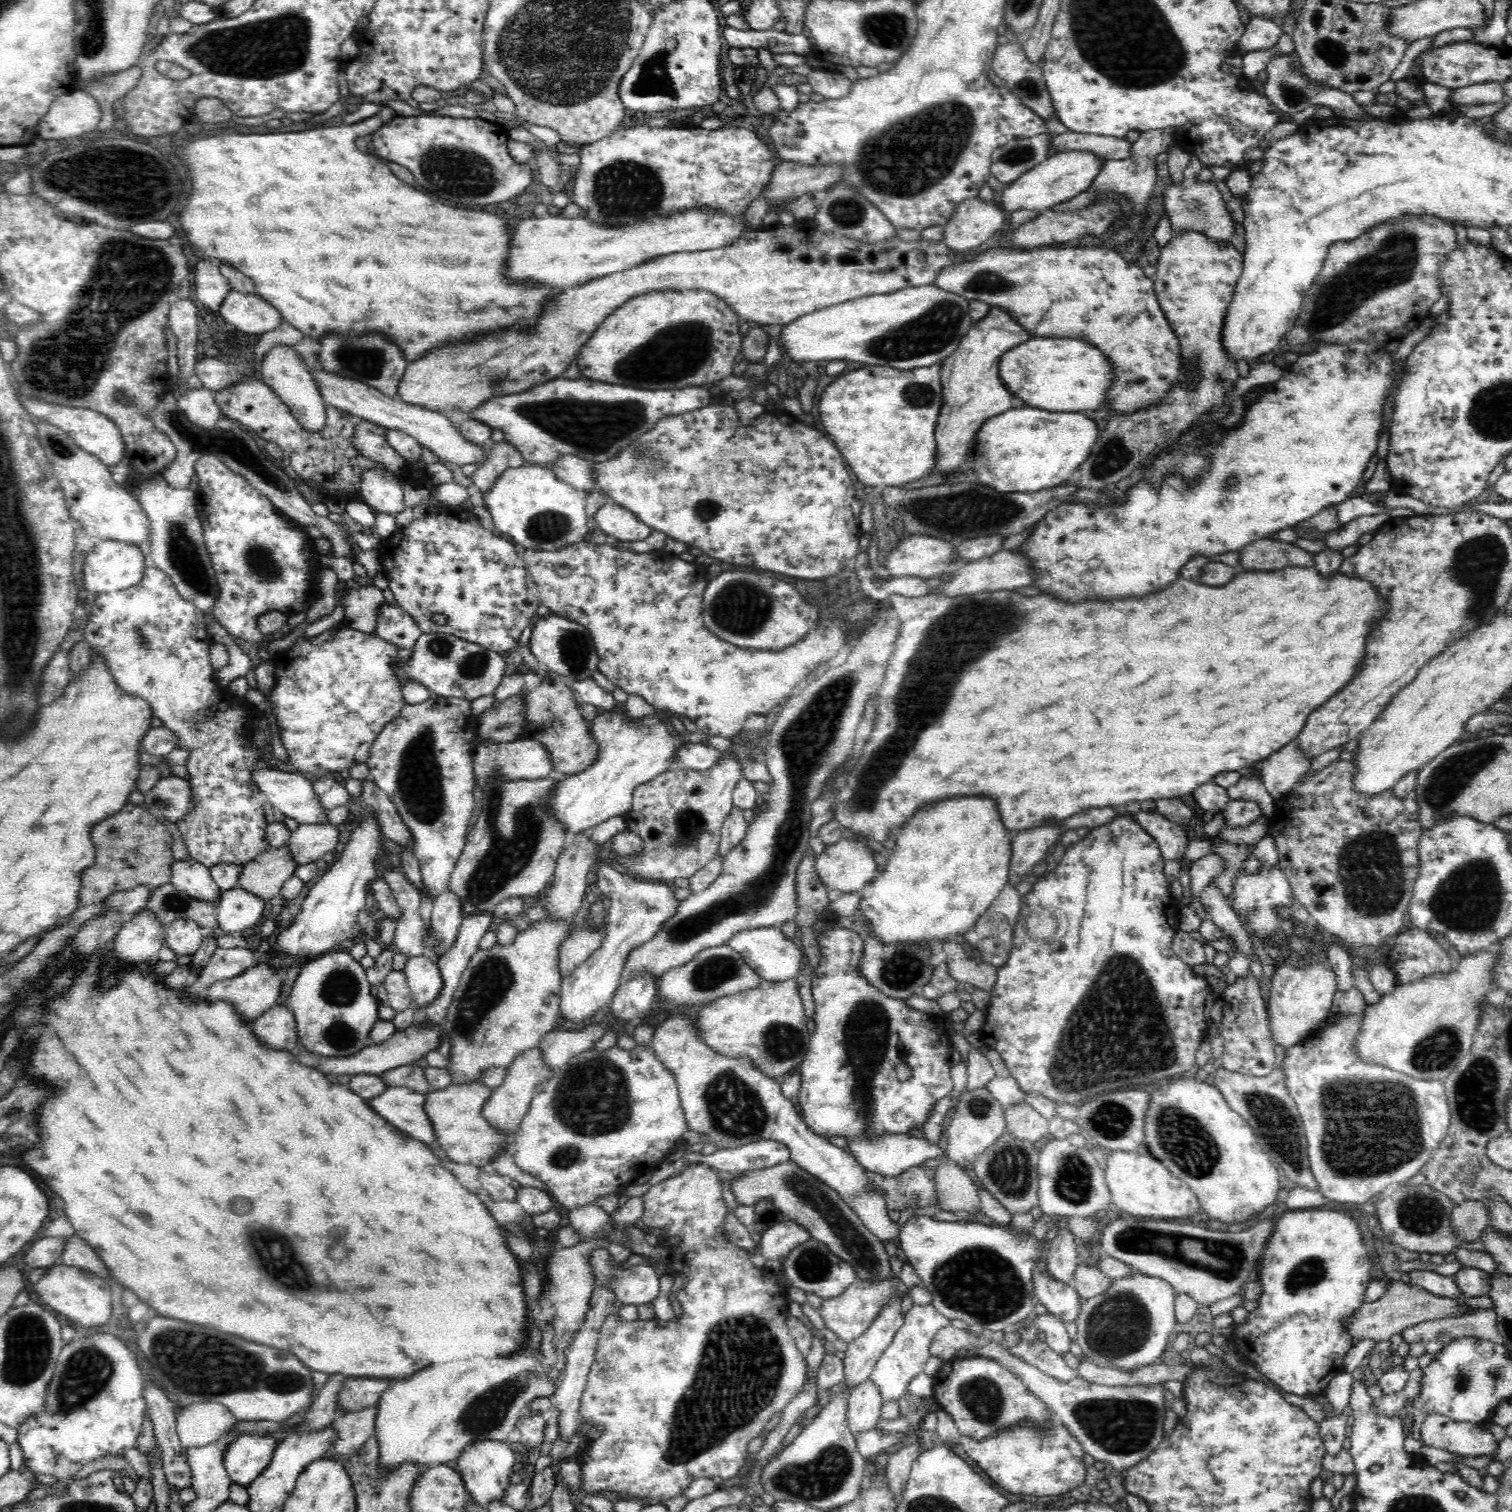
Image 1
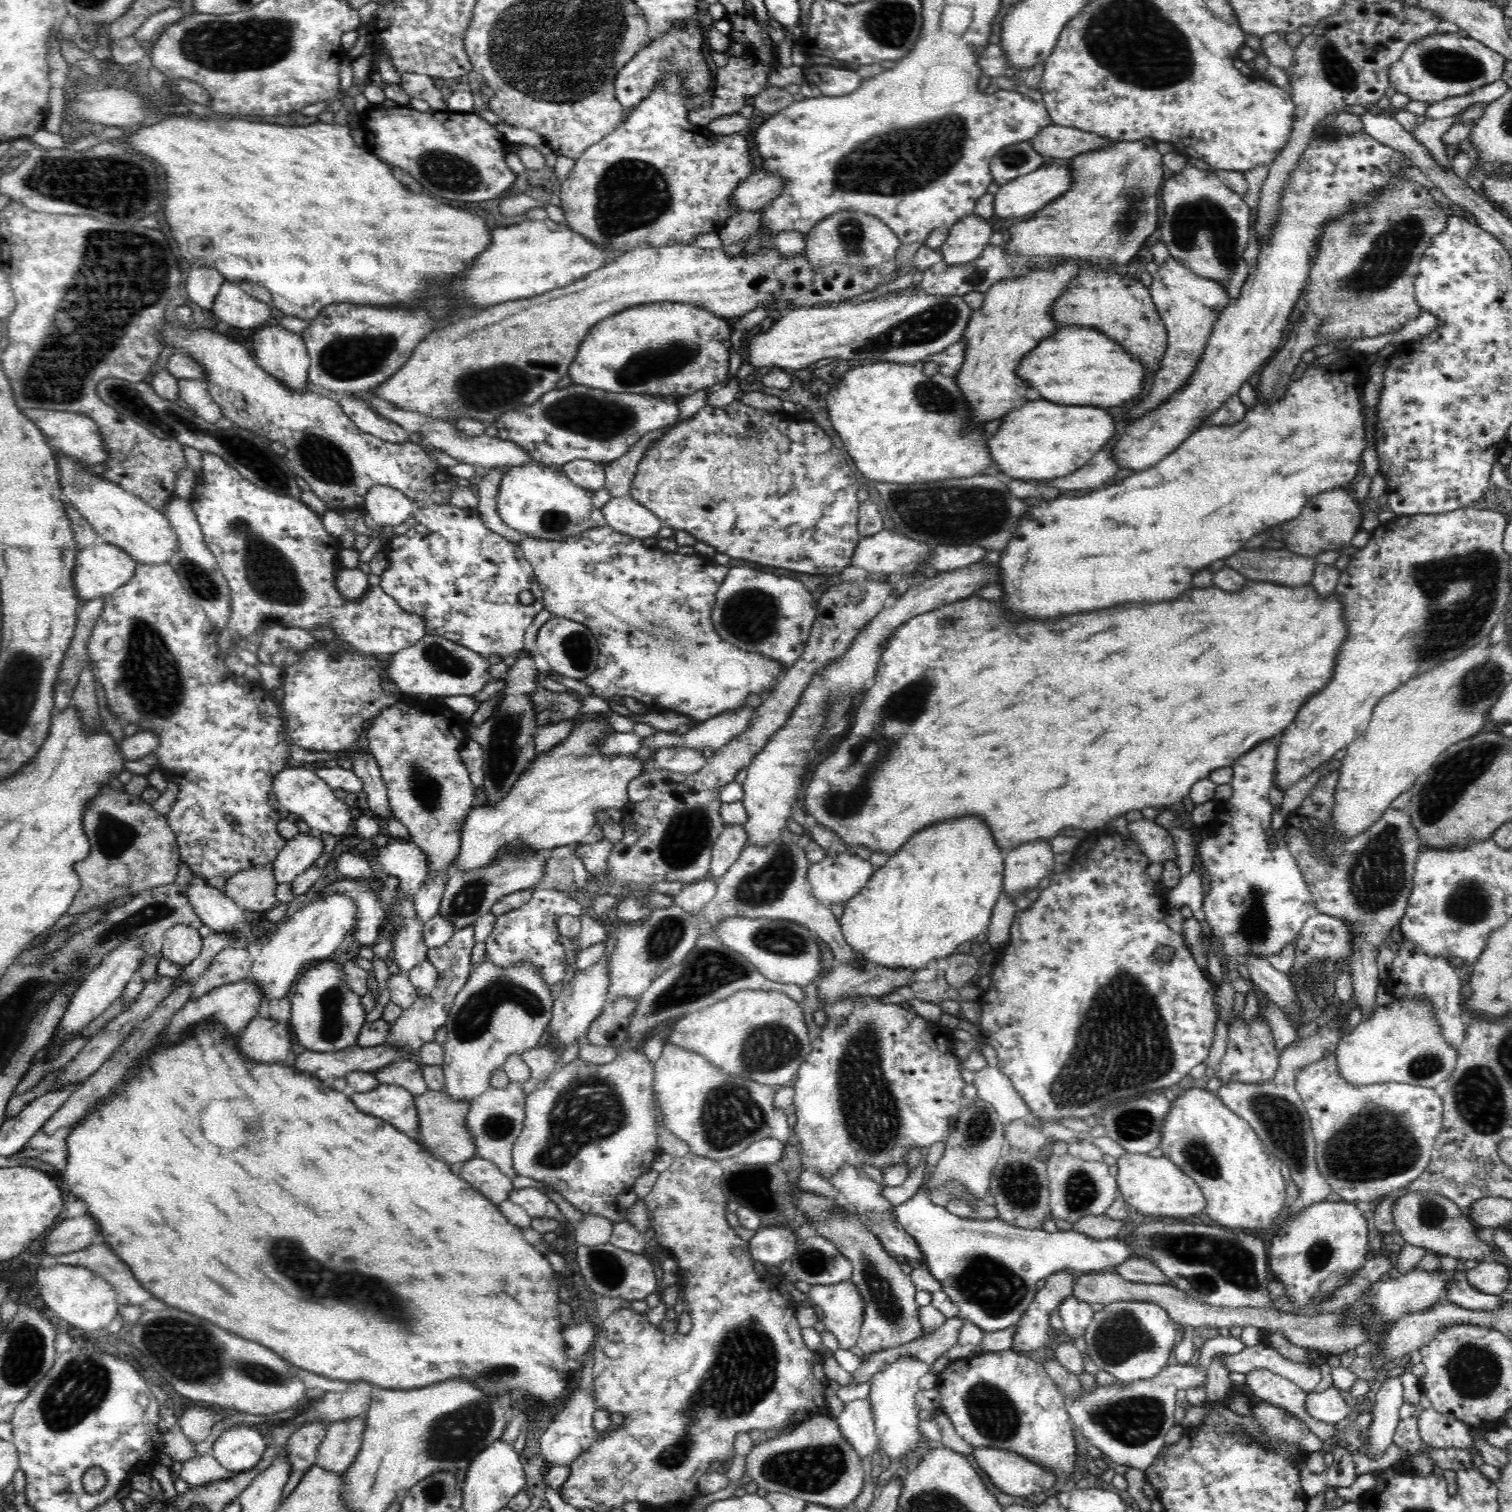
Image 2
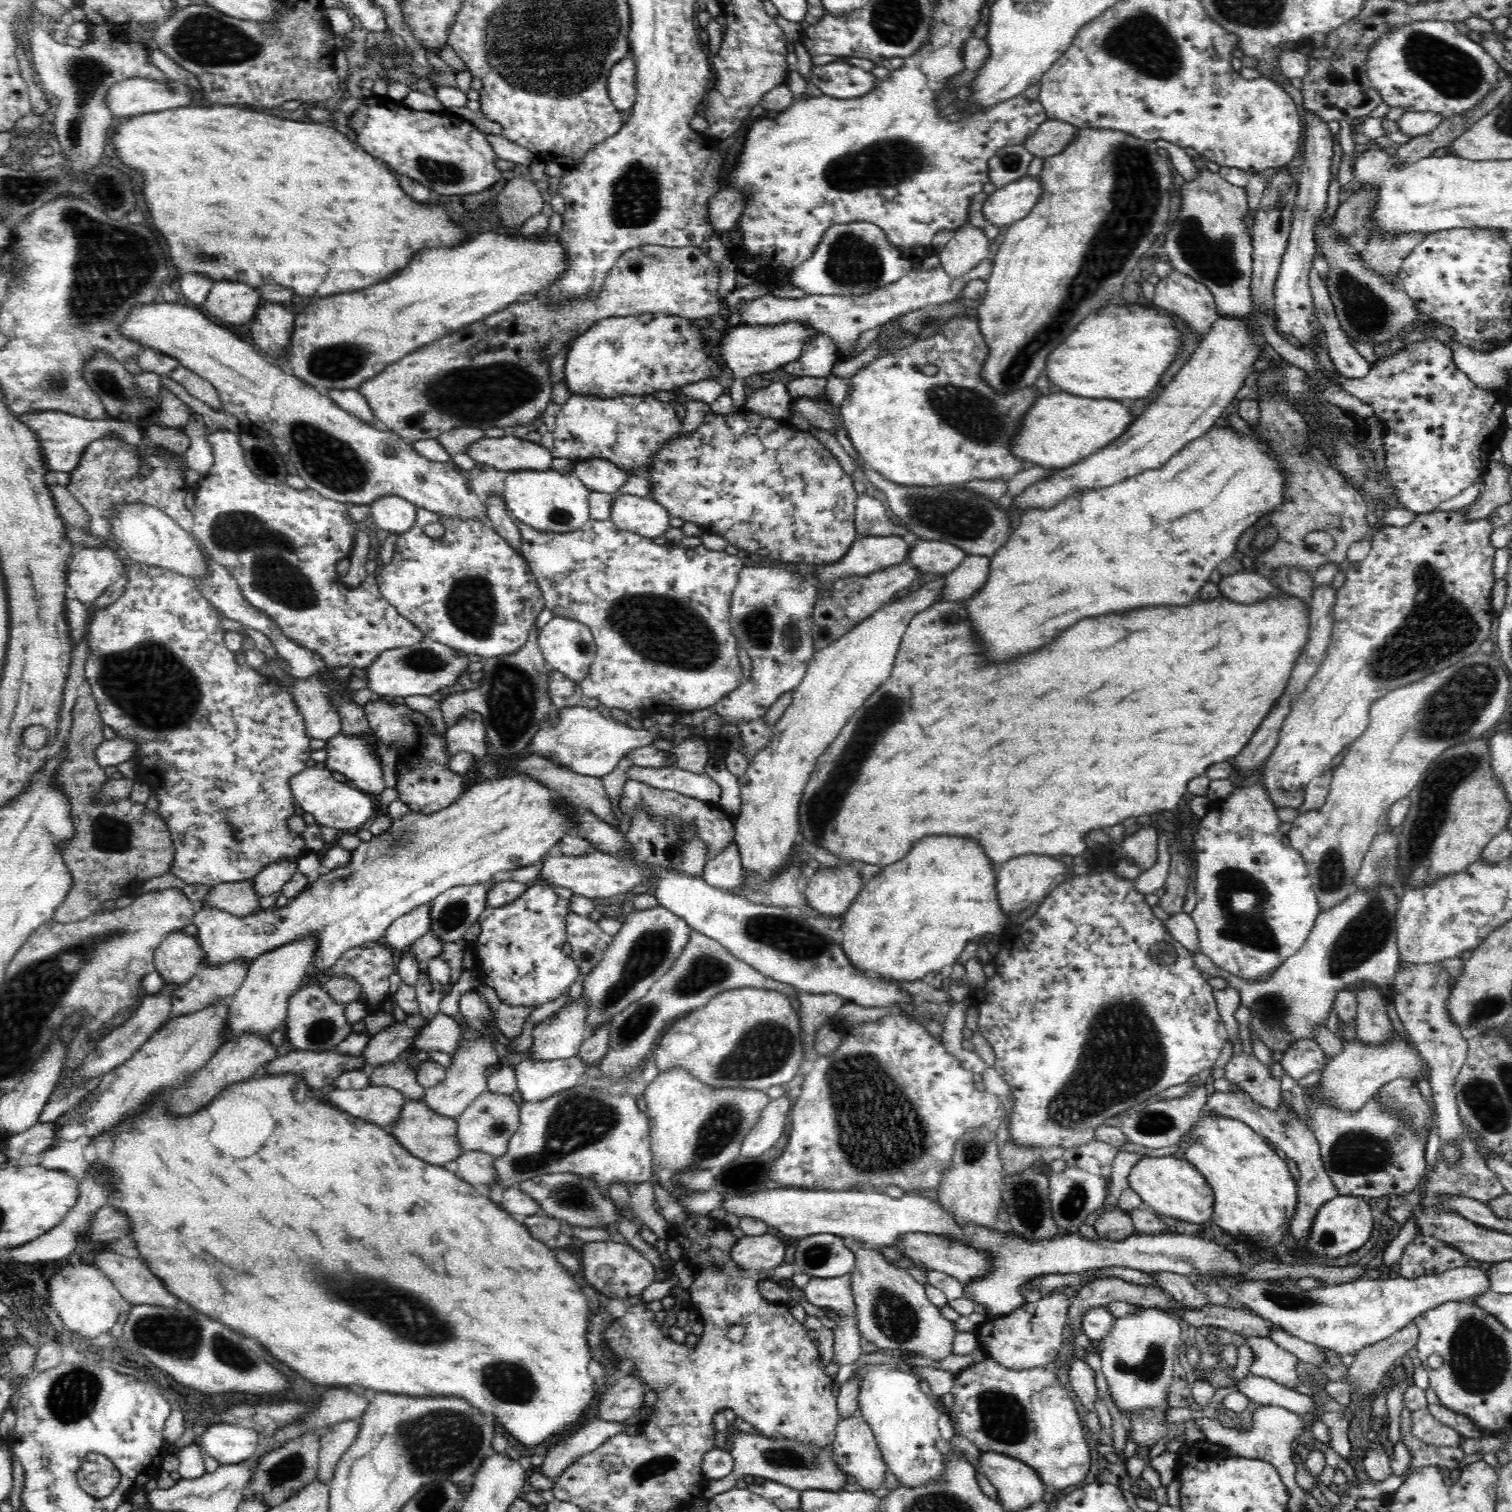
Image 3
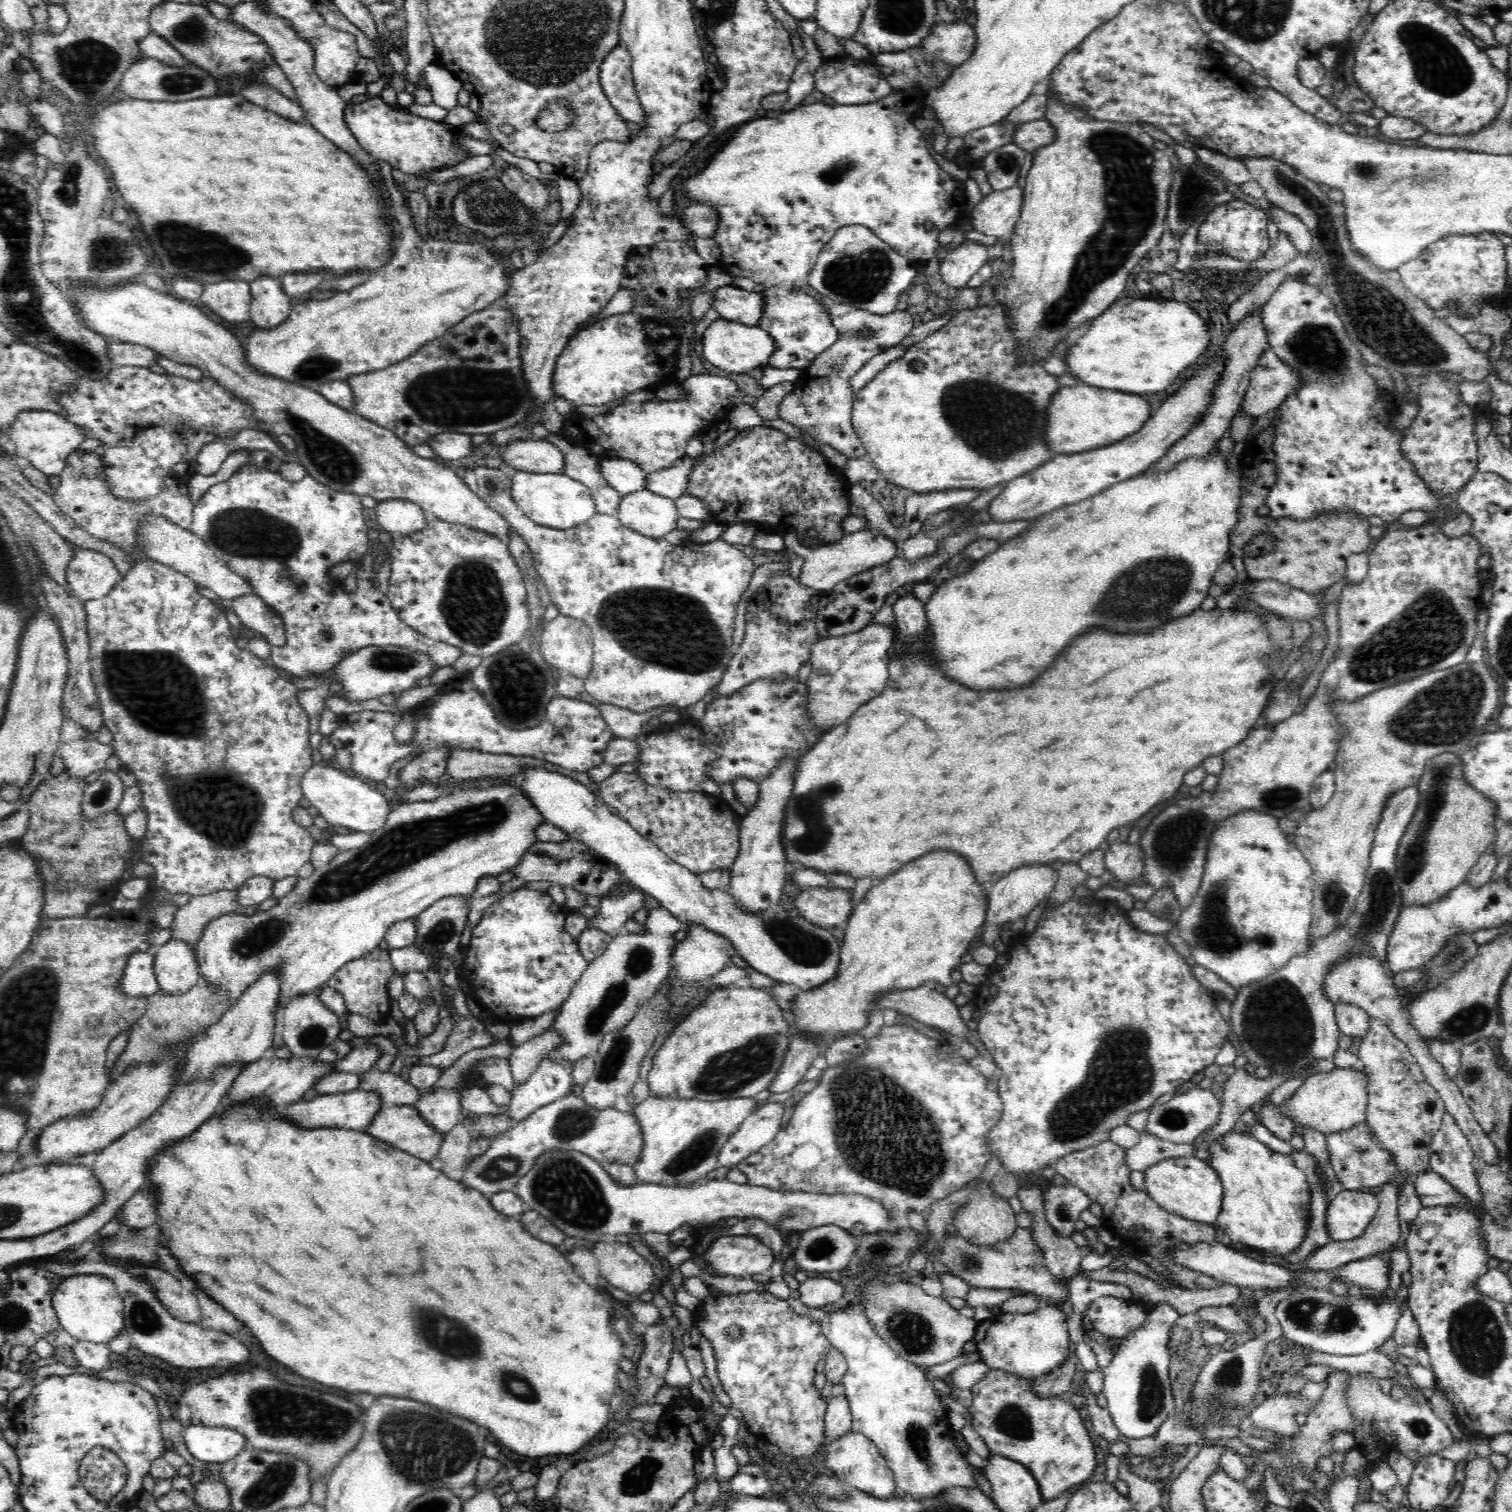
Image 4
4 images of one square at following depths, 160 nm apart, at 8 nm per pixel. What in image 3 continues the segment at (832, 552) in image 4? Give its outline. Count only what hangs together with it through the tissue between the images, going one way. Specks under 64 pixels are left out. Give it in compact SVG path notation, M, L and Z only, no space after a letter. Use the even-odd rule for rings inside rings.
M897 534L890 536L859 536L842 560L819 566L816 580L830 582L852 575L870 574L905 563L911 546Z

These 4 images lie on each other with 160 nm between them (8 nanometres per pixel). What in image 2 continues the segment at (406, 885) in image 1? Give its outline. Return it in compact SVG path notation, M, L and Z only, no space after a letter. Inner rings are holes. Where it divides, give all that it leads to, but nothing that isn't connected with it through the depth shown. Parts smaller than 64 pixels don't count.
M407 897L400 902L398 912L398 935L393 945L391 963L398 966L400 972L409 972L427 959L428 947L424 942L423 926L415 916L414 897Z

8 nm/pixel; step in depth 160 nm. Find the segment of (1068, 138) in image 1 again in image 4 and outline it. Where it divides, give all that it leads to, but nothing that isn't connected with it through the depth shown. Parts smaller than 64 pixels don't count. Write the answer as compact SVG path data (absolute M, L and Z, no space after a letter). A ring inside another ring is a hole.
M1044 118L1020 123L1014 131L1013 143L1022 150L1032 152L1050 144L1055 137L1054 127Z

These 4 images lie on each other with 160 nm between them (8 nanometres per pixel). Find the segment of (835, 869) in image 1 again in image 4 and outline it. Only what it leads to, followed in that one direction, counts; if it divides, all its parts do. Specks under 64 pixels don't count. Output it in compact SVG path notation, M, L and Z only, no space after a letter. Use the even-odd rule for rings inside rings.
M809 888L796 898L799 917L829 930L845 926L854 908L851 891L841 888Z

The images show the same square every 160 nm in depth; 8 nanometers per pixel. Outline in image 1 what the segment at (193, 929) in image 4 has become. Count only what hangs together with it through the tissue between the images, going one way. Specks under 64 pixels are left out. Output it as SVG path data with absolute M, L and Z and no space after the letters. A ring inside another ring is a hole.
M287 845L271 848L243 866L235 888L243 888L268 903L279 896L280 888L294 876L297 866Z

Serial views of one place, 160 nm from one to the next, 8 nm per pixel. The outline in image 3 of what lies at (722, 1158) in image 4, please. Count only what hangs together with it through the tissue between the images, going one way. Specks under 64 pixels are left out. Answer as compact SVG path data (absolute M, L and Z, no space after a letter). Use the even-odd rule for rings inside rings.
M787 1094L777 1099L771 1099L761 1112L759 1121L744 1137L740 1154L746 1157L755 1157L772 1148L784 1132L788 1112L790 1112L790 1101Z

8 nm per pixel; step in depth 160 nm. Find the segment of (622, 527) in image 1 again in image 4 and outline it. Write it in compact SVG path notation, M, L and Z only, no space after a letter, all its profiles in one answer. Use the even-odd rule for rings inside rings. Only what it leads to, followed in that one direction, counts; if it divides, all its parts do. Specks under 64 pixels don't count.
M648 489L623 495L616 513L622 525L654 538L672 532L680 518L674 499Z

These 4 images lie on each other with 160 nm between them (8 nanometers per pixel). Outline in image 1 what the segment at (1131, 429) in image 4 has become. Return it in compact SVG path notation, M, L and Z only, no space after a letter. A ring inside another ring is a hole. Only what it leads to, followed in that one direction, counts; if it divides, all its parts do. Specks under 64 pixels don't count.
M1030 405L1012 408L980 426L972 469L979 483L1000 493L1033 493L1074 479L1098 438L1098 426L1088 413L1048 412Z

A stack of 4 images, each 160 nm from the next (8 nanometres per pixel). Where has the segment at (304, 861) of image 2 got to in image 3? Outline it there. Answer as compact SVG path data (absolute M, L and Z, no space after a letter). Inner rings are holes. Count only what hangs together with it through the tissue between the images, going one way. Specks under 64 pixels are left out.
M282 860L268 865L262 872L253 877L254 890L258 897L273 896L281 890L282 886L298 872L296 860Z

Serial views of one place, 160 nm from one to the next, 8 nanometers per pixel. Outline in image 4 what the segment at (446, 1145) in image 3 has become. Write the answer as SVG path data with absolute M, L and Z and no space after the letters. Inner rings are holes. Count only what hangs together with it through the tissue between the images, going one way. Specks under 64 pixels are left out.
M412 1105L382 1107L374 1120L362 1131L424 1161L430 1161L432 1156L437 1156L445 1137L444 1132L430 1126Z

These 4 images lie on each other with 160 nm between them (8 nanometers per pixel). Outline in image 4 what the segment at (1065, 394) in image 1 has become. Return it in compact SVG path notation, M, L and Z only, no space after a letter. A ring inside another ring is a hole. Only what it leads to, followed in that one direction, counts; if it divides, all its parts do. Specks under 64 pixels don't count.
M1124 296L1094 318L1089 323L1087 332L1070 344L1067 368L1079 383L1144 395L1166 390L1180 376L1180 372L1192 368L1208 352L1209 344L1210 330L1206 322L1188 304L1158 297L1140 299Z

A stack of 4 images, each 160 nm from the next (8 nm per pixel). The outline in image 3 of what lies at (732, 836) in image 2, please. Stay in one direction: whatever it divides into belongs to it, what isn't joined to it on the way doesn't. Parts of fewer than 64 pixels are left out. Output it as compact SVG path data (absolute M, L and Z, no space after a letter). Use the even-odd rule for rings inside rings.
M735 842L722 850L722 854L706 861L701 877L710 886L733 891L740 887L744 872Z

